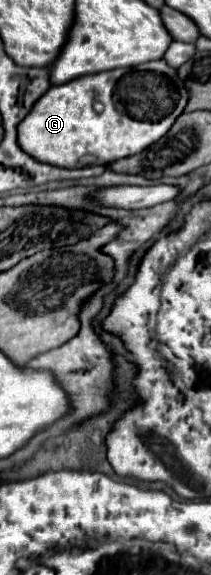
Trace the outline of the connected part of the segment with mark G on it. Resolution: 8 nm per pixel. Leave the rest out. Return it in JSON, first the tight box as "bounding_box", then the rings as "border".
{"bounding_box":[18,59,188,169],"border":[[[158,59],[158,61],[148,61],[142,65],[130,67],[130,69],[112,69],[112,71],[102,71],[102,73],[94,73],[94,75],[82,75],[64,85],[54,85],[42,99],[38,99],[38,103],[34,105],[34,111],[30,111],[30,115],[26,115],[26,119],[18,125],[18,143],[28,155],[34,155],[34,159],[38,159],[40,163],[54,163],[58,167],[68,167],[68,169],[88,167],[88,165],[110,165],[118,159],[124,159],[124,157],[116,157],[116,155],[128,155],[128,157],[136,155],[144,149],[148,149],[152,143],[156,143],[162,135],[166,135],[170,131],[170,127],[174,125],[174,121],[178,119],[178,115],[184,111],[184,107],[188,103],[188,89],[176,75],[178,73],[174,67],[170,67],[164,59]]]}

